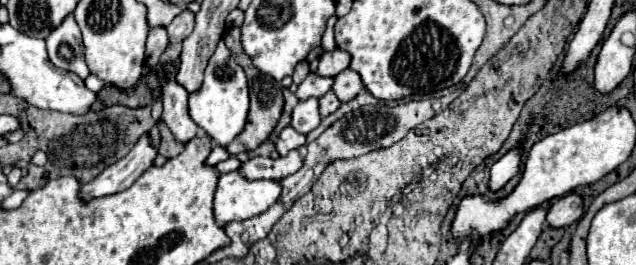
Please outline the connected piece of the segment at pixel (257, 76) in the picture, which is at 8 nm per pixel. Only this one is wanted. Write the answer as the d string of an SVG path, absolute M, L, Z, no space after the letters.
M228 27L228 29L224 31L224 37L222 37L222 39L224 39L226 47L234 53L236 63L244 69L244 73L246 73L246 77L248 77L248 87L250 87L250 113L248 113L246 127L244 127L244 131L226 147L228 153L234 155L234 153L240 153L240 151L252 151L252 149L256 149L260 143L264 143L264 141L268 139L268 135L272 133L272 129L274 129L274 125L276 125L276 121L278 121L278 117L280 117L280 113L282 113L284 99L282 99L282 87L278 85L278 81L274 81L272 77L260 73L260 71L252 65L252 61L246 57L246 53L244 53L244 49L242 49L242 45L240 45L240 27Z

